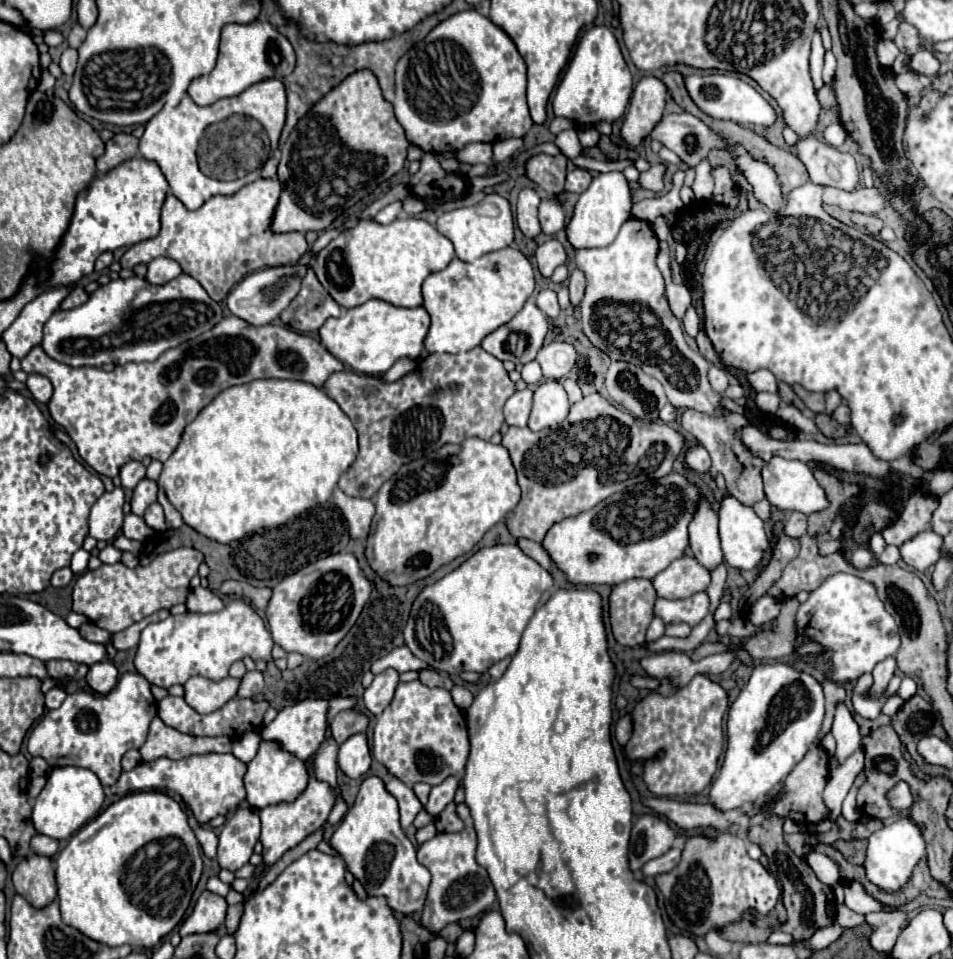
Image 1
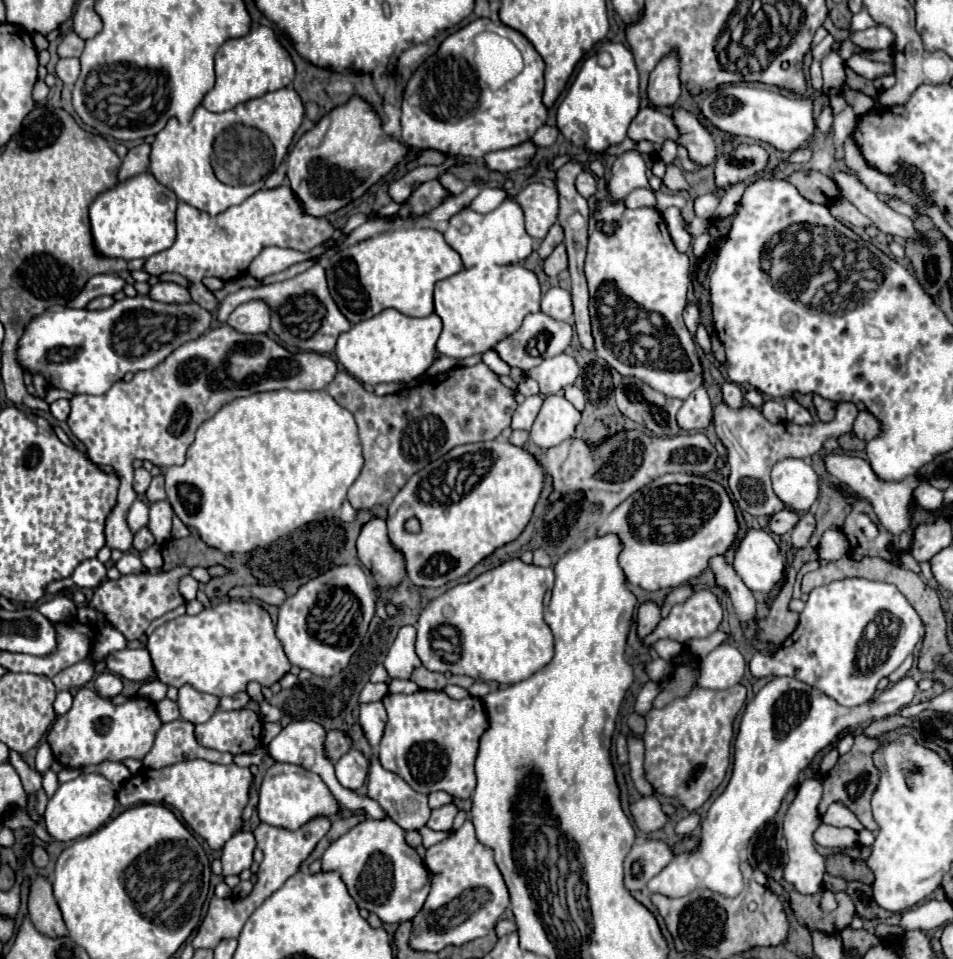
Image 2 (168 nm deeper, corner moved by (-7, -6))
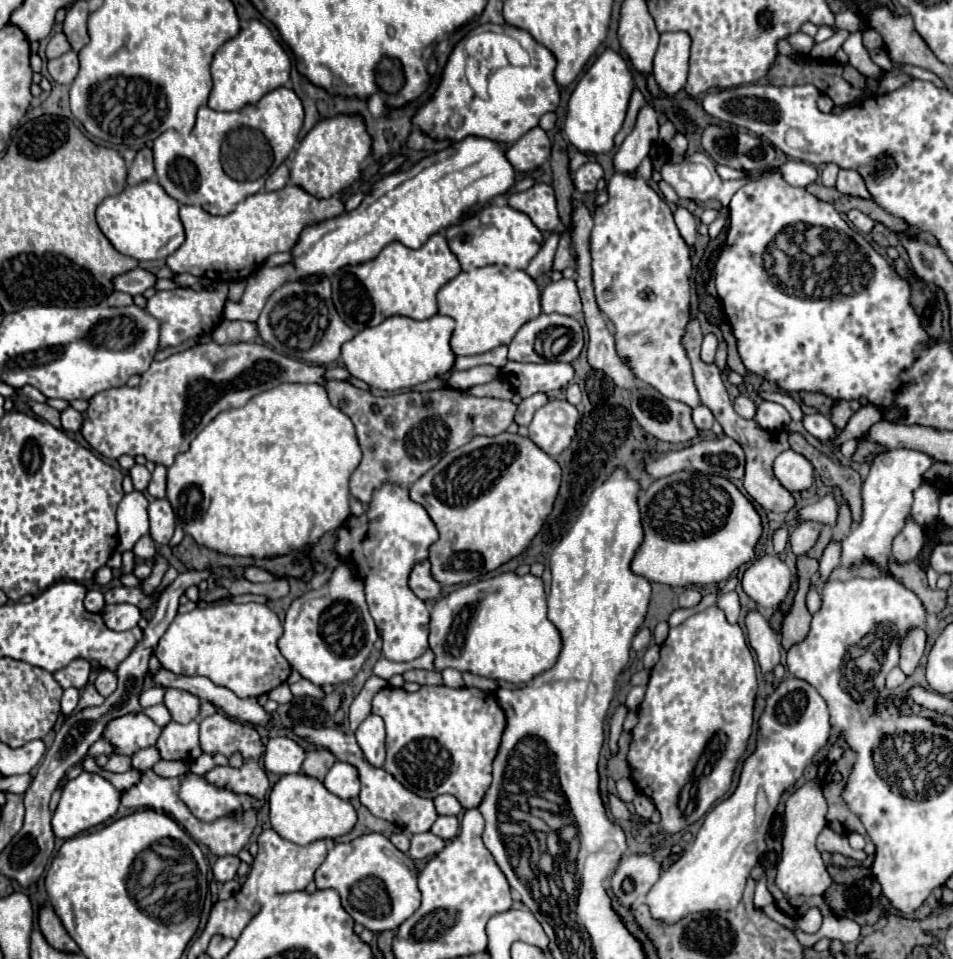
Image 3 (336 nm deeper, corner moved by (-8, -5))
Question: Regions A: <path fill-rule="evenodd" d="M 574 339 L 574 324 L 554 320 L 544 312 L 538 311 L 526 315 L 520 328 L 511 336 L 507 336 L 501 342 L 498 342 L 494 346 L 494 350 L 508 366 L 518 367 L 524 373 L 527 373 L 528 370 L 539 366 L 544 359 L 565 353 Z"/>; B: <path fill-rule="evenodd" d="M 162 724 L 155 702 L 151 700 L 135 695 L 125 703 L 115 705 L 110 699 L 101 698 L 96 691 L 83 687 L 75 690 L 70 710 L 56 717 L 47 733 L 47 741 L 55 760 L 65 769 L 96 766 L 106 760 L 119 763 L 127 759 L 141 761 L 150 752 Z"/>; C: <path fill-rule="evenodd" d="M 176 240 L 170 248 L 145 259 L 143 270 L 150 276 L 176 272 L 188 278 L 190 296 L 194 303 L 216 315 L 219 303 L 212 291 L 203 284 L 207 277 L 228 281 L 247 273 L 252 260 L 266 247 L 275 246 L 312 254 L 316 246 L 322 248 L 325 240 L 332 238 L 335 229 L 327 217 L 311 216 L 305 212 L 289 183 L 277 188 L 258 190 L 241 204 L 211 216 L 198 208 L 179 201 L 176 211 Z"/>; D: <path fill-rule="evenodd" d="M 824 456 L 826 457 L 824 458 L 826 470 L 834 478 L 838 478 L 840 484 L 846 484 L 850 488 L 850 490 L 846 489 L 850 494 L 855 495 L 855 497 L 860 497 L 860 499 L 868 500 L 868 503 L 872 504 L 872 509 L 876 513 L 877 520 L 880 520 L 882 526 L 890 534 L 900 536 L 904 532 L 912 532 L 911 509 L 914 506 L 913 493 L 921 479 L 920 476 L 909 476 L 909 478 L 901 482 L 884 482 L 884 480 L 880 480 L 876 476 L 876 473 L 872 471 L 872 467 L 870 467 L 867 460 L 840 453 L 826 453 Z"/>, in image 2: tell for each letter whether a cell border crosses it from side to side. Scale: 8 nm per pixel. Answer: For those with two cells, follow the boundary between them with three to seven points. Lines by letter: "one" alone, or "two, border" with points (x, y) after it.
A: one
B: one
C: one
D: one

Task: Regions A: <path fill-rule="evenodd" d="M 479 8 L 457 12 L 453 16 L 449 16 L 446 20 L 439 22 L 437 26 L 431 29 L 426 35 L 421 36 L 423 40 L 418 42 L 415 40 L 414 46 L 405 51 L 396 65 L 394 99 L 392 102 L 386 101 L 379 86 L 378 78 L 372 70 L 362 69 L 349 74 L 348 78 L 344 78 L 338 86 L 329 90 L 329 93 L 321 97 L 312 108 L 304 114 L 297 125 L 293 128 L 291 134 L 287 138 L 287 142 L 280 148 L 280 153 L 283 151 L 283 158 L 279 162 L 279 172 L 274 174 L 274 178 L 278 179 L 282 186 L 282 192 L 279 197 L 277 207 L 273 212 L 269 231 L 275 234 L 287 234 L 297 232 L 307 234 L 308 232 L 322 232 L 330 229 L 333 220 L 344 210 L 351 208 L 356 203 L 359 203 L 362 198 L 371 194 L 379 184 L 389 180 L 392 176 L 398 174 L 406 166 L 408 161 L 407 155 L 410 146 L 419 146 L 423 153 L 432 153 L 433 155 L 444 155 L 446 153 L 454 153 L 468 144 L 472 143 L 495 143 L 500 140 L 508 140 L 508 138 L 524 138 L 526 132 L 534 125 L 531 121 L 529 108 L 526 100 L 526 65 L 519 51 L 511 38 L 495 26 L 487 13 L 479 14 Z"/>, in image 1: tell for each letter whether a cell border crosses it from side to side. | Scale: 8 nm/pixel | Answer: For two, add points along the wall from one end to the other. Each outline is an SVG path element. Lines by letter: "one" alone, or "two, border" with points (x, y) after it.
A: two, border (392, 102), (394, 116), (404, 130), (406, 139), (412, 144)

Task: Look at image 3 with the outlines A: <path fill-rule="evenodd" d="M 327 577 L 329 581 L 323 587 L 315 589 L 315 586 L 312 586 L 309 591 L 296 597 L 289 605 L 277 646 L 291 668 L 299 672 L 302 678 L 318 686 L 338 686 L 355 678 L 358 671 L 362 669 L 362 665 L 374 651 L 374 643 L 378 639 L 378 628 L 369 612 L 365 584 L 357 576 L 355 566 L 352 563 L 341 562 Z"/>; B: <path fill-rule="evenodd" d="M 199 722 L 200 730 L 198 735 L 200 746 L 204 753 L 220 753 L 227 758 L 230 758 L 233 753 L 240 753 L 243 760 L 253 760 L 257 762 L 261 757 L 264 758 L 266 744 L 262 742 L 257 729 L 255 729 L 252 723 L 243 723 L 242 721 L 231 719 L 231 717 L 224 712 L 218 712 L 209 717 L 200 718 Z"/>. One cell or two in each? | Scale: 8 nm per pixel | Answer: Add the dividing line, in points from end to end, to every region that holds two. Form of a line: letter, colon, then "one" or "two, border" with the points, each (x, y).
A: one
B: one

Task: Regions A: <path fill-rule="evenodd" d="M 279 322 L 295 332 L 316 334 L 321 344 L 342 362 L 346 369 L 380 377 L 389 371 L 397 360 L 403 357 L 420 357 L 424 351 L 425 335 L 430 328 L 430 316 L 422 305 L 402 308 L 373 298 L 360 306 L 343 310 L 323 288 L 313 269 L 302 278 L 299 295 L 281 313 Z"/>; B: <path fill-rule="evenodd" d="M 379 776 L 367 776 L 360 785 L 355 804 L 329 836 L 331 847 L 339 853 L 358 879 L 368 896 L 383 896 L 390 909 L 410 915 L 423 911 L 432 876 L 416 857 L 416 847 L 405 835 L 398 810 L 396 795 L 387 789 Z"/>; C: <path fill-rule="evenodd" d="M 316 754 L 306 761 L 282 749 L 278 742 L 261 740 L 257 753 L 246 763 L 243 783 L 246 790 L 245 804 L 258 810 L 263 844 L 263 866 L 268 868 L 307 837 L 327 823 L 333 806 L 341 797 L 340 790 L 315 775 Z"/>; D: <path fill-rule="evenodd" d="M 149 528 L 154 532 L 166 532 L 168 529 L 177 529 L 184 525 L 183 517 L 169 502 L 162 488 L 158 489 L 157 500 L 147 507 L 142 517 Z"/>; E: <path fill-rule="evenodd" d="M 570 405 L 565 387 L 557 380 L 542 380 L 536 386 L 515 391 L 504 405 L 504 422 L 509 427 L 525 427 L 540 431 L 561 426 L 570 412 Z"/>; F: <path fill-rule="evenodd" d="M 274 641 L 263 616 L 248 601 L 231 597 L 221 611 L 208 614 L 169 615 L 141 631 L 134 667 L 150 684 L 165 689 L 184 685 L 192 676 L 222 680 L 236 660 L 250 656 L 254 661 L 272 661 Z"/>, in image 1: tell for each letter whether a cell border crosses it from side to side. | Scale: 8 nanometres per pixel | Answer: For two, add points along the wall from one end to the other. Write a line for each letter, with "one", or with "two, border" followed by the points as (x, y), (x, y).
A: two, border (343, 310), (338, 316), (329, 317), (318, 328), (316, 334)
B: one
C: two, border (305, 761), (307, 784), (303, 791), (294, 800), (266, 805), (258, 811)
D: two, border (156, 502), (162, 508), (164, 520), (168, 528)
E: two, border (533, 386), (531, 408), (527, 421), (528, 425)
F: one

